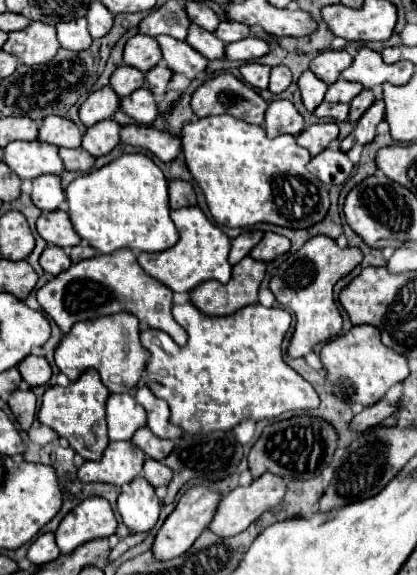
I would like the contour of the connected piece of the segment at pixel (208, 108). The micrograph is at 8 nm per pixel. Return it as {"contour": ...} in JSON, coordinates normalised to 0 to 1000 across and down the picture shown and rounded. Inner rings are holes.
{"contour":[[[528,129],[494,139],[460,163],[460,191],[475,205],[552,198],[595,216],[624,219],[633,212],[638,188],[643,177],[609,153],[556,129]]]}

